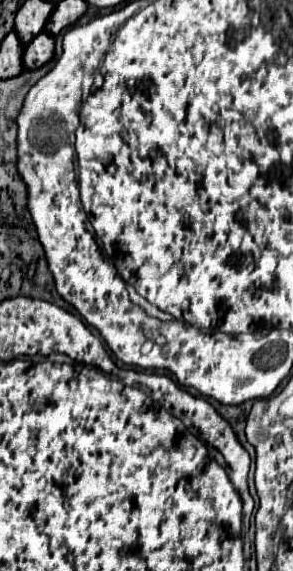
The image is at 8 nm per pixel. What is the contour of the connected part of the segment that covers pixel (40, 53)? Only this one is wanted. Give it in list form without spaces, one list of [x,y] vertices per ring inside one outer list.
[[[41,32],[37,38],[33,38],[31,44],[25,46],[25,56],[23,56],[23,68],[25,70],[35,70],[41,68],[45,62],[49,62],[53,58],[53,36],[49,36],[47,32]]]

